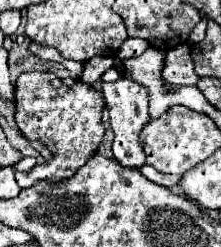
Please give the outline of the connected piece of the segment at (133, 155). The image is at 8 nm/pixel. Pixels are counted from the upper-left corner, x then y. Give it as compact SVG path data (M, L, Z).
M119 78L115 82L103 82L101 88L107 110L111 116L111 128L115 132L113 140L113 156L121 166L127 168L141 168L145 164L145 152L139 144L139 132L147 124L147 90L137 82L129 82L129 78Z

